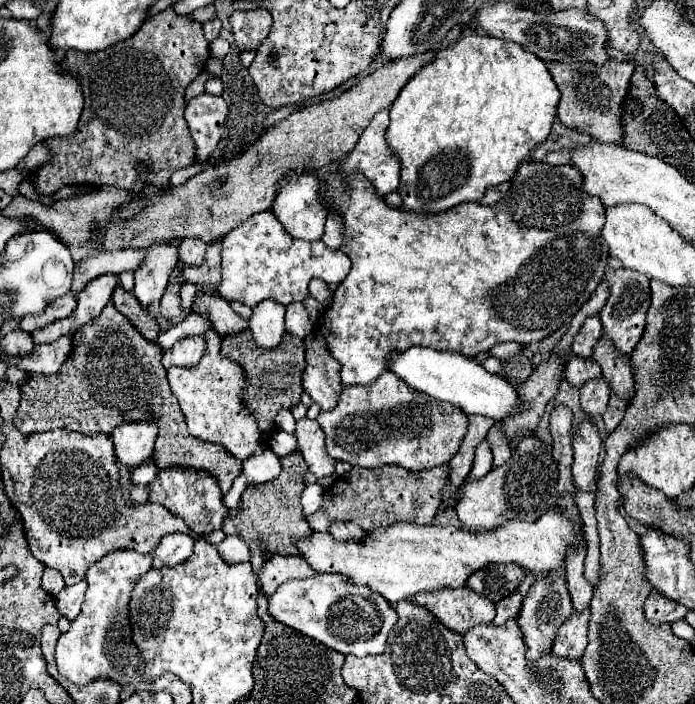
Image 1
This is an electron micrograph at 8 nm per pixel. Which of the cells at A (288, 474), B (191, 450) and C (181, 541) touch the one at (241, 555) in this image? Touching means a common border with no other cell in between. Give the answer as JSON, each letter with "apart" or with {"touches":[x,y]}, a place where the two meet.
{"A":{"touches":[245,541]},"B":"apart","C":"apart"}

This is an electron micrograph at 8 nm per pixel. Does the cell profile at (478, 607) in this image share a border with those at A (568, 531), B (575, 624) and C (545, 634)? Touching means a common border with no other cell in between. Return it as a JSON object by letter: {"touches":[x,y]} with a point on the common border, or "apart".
{"A":{"touches":[438,589]},"B":"apart","C":"apart"}

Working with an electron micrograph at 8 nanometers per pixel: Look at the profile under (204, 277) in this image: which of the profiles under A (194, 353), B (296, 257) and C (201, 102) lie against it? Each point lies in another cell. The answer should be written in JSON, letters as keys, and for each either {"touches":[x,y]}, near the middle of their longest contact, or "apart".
{"A":"apart","B":{"touches":[221,267]},"C":"apart"}

